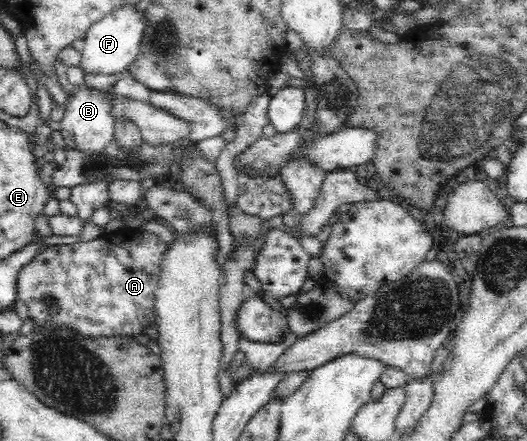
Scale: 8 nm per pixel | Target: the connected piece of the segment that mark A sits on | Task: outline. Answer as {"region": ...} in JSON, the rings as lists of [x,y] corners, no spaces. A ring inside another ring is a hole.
{"region":[[[124,226],[98,239],[72,244],[57,244],[45,248],[35,260],[17,274],[18,299],[27,306],[36,328],[70,329],[87,339],[126,337],[137,341],[147,326],[156,324],[155,292],[162,277],[163,256],[168,244],[153,233]]]}

